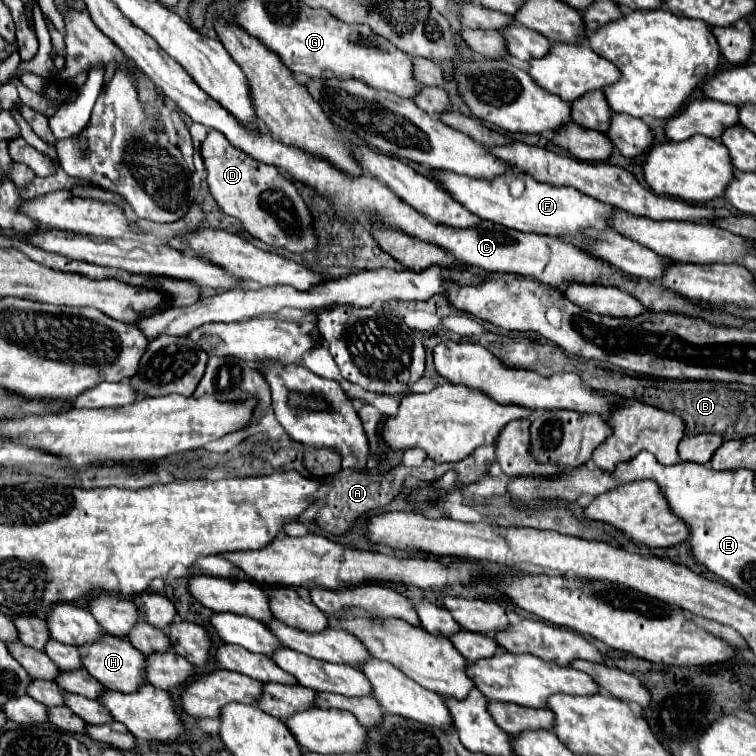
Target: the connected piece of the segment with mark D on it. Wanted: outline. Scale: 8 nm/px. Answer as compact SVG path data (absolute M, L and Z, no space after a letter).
M210 132L204 140L202 158L208 170L208 190L212 198L224 214L238 218L250 236L294 254L316 250L318 234L314 230L314 218L308 214L308 206L296 186L282 176L278 168L254 160L246 152L234 148L226 136L216 132Z

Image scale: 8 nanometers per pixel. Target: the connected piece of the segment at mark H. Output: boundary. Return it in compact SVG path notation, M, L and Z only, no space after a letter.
M104 634L98 644L82 644L80 656L82 656L82 668L88 670L92 678L96 678L102 686L116 690L116 692L136 692L146 680L144 680L144 654L140 654L136 648L130 646L126 638L116 638L110 634Z

